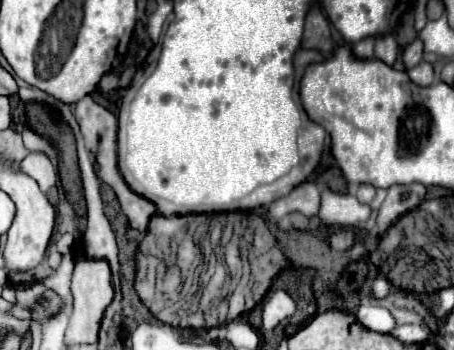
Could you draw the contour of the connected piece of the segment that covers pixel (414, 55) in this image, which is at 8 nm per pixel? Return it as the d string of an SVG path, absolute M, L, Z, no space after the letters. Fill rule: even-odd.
M416 40L414 44L410 44L410 46L404 50L404 66L406 66L406 70L414 68L420 60L422 60L422 42Z

